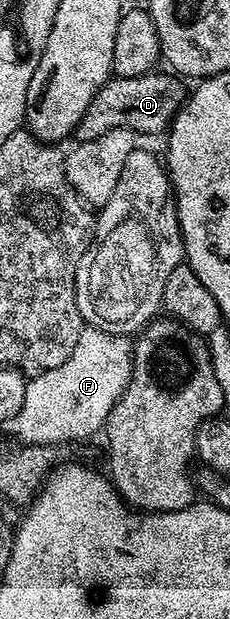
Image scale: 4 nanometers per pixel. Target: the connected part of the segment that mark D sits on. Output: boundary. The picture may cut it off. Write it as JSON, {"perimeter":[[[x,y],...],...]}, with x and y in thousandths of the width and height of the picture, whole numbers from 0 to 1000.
{"perimeter":[[[661,115],[609,124],[487,123],[439,141],[439,147],[404,153],[404,166],[370,173],[370,186],[352,186],[352,199],[335,199],[326,207],[322,226],[426,225],[435,218],[457,218],[457,212],[496,208],[574,208],[591,218],[704,216],[778,184],[778,174],[804,162],[804,144],[796,150],[800,132],[774,123],[691,116]]]}

